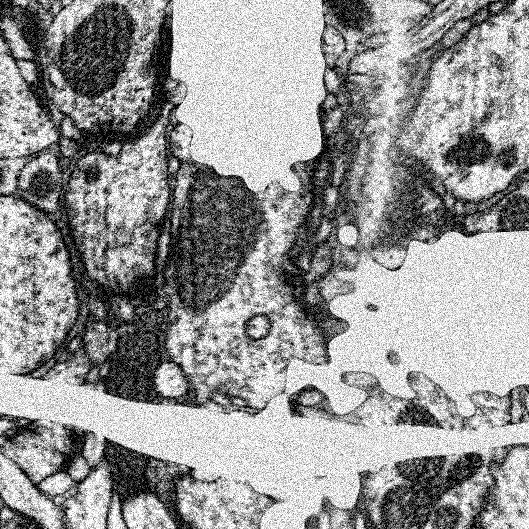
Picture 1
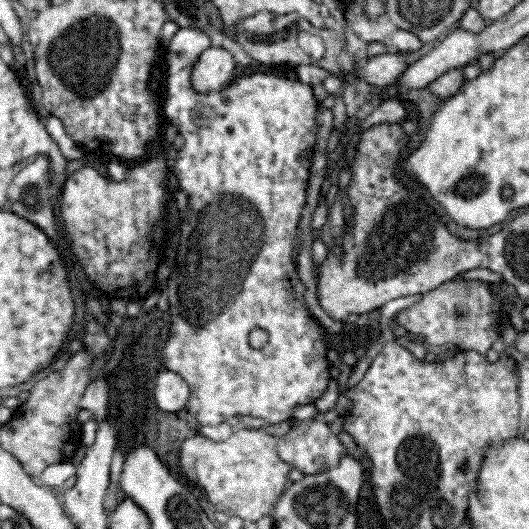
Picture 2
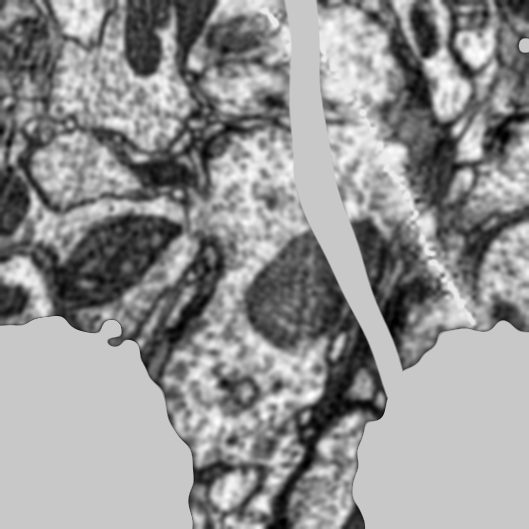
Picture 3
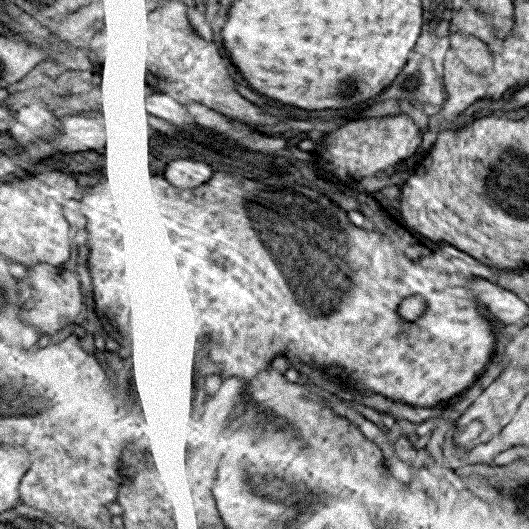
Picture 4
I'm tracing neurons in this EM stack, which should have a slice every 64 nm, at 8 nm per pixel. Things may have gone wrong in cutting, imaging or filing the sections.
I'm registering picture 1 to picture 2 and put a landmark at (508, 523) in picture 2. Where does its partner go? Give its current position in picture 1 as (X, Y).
(514, 519)

